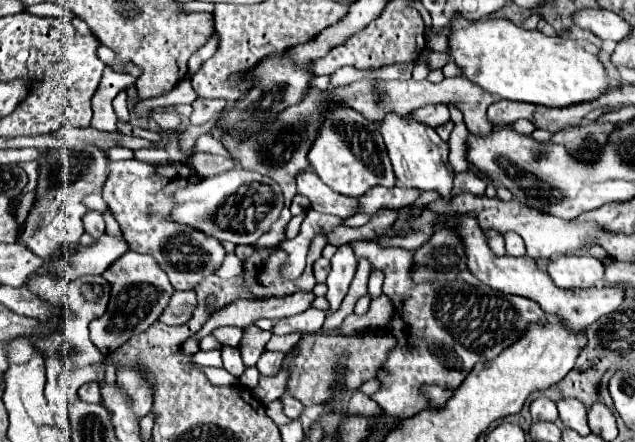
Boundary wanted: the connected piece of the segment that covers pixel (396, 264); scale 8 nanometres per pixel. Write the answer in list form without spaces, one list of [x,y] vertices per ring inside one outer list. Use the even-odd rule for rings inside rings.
[[[360,240],[350,244],[358,257],[368,259],[374,269],[384,271],[382,293],[390,297],[394,311],[396,311],[394,317],[386,325],[386,331],[396,337],[396,345],[388,353],[388,359],[376,373],[376,379],[380,381],[380,389],[374,395],[370,395],[370,399],[374,399],[390,415],[408,417],[412,413],[422,411],[426,407],[426,397],[422,395],[420,385],[436,383],[442,387],[456,389],[478,361],[490,361],[490,359],[498,357],[500,351],[504,351],[506,347],[510,347],[510,343],[520,339],[522,331],[526,331],[526,327],[530,323],[546,323],[546,315],[538,307],[538,303],[530,301],[526,297],[494,291],[486,285],[474,287],[474,285],[468,285],[466,281],[446,281],[446,283],[422,281],[416,285],[412,279],[412,267],[414,267],[412,251],[406,251],[400,247],[382,249],[382,247],[376,247],[376,243],[360,243]],[[398,321],[402,321],[402,331],[406,335],[406,337],[402,337],[402,341],[398,337]]]

